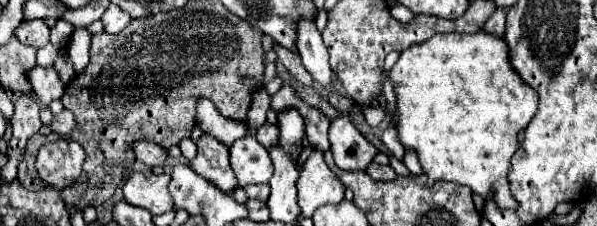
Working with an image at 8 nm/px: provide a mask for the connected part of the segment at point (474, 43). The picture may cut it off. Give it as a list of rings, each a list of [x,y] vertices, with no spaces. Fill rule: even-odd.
[[[483,31],[475,35],[433,35],[427,43],[403,51],[389,75],[397,99],[391,121],[397,127],[399,143],[417,153],[419,165],[429,181],[443,179],[467,185],[481,197],[495,191],[495,203],[499,207],[515,209],[517,203],[509,193],[507,171],[511,167],[511,157],[519,149],[517,133],[529,125],[537,111],[537,95],[513,73],[503,37]]]

